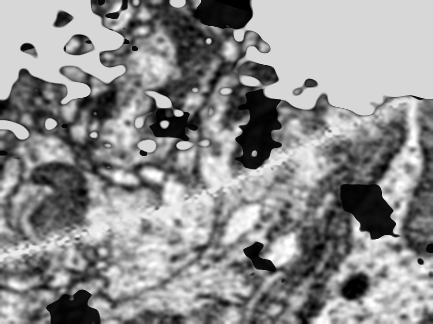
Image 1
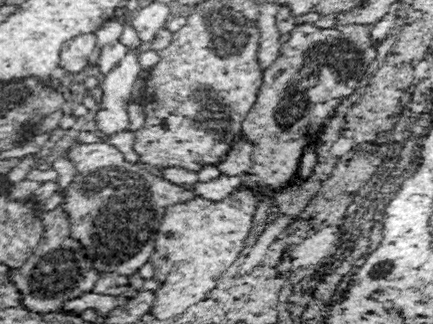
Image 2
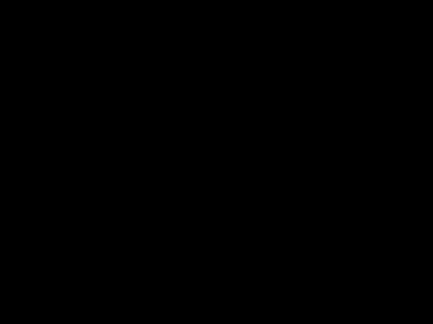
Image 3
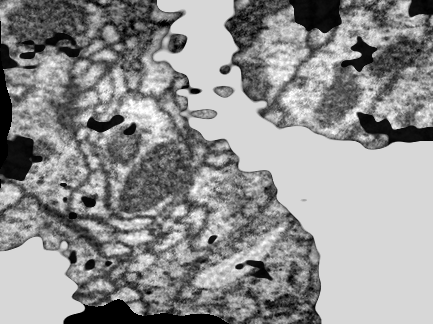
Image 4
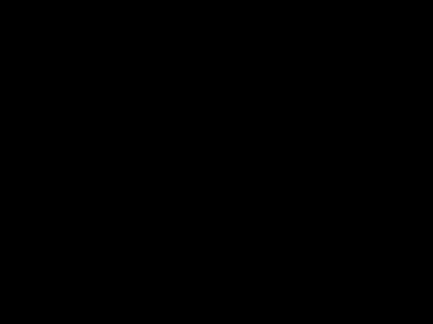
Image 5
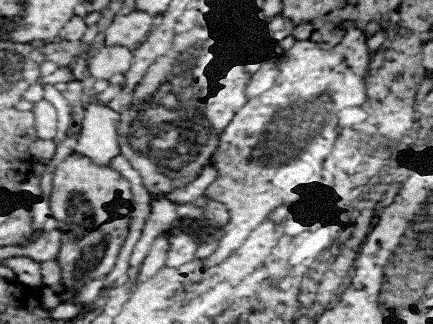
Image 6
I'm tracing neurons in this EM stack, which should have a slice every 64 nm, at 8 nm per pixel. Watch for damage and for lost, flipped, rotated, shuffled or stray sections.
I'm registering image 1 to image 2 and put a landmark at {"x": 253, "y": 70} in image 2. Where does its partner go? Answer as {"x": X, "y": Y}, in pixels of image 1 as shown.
{"x": 207, "y": 81}

